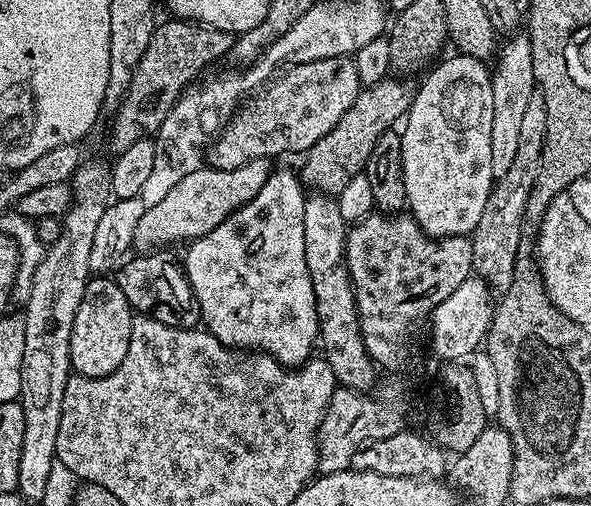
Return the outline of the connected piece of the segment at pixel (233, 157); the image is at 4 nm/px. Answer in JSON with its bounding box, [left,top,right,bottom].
[204,57,360,169]

